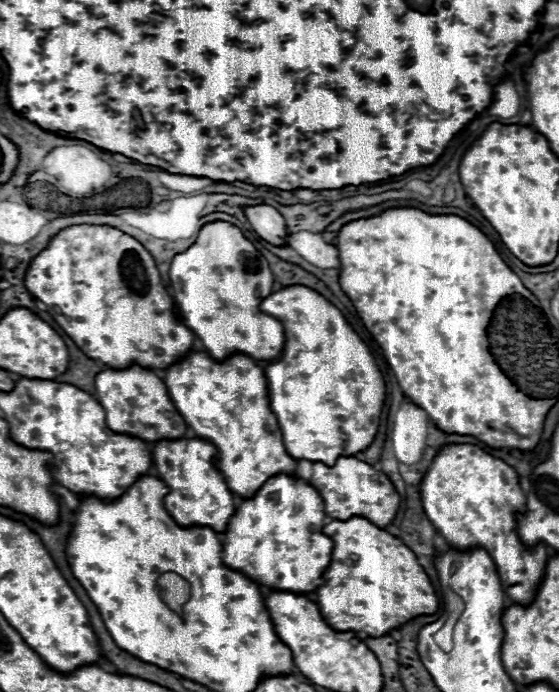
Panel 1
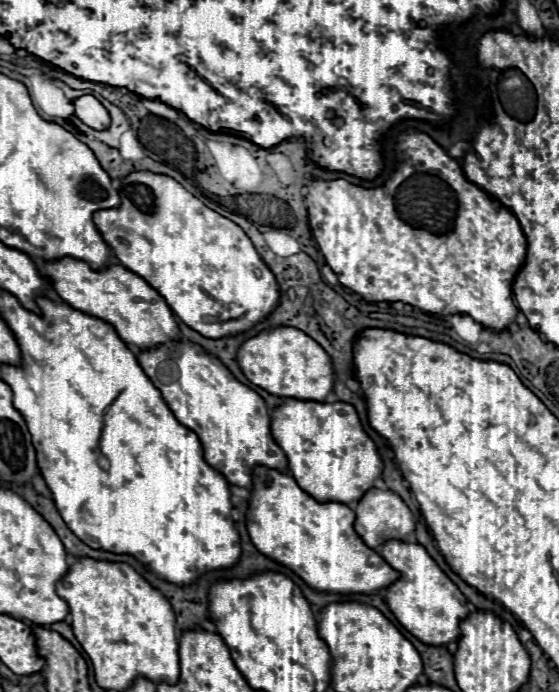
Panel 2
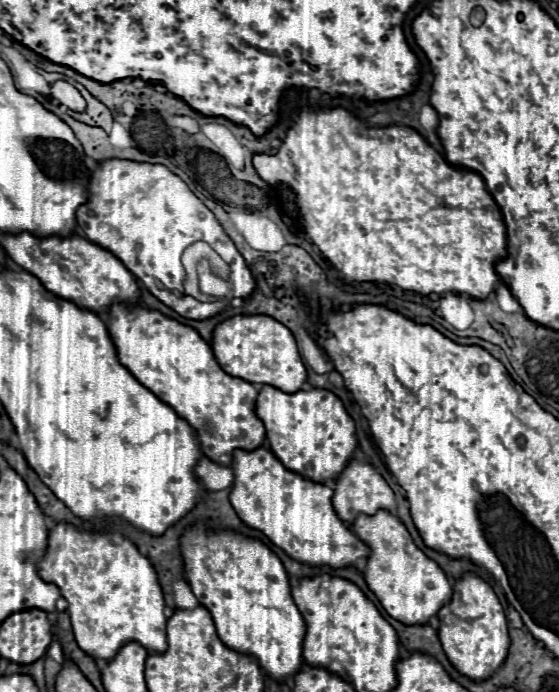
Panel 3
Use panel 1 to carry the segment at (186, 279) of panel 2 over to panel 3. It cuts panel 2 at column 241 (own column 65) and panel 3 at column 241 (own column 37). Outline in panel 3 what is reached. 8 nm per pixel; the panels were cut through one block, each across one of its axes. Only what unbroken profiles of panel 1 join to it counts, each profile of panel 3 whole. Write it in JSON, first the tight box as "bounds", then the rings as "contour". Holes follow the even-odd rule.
{"bounds":[76,160,254,320],"contour":[[[102,160],[90,172],[90,200],[76,212],[76,224],[86,232],[86,238],[114,256],[138,278],[144,286],[166,306],[176,310],[184,318],[206,320],[226,306],[232,298],[248,298],[254,290],[254,278],[218,224],[214,214],[194,196],[194,192],[162,164],[134,162],[134,160]],[[204,240],[208,242],[230,266],[230,278],[224,280],[210,272],[206,260],[200,260],[200,292],[214,296],[214,302],[200,302],[184,294],[184,268],[180,256],[186,246]]]}

